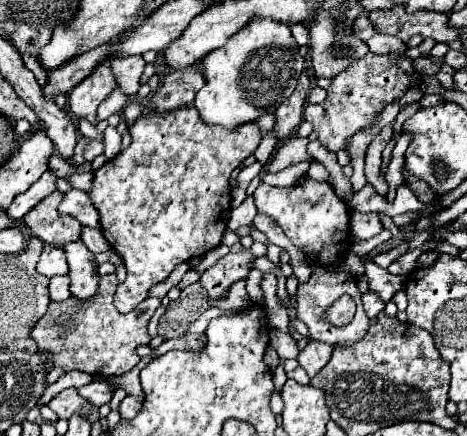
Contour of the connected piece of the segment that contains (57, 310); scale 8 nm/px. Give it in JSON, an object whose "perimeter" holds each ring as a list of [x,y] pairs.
{"perimeter":[[[112,273],[100,279],[96,295],[86,301],[76,297],[68,297],[60,303],[50,301],[48,311],[34,325],[30,337],[38,343],[40,355],[52,353],[52,367],[62,367],[64,371],[78,369],[90,373],[92,377],[112,377],[130,371],[140,361],[140,357],[136,355],[136,347],[150,343],[146,327],[154,311],[160,307],[160,299],[148,297],[134,311],[122,315],[112,305],[116,287],[118,279]]]}

